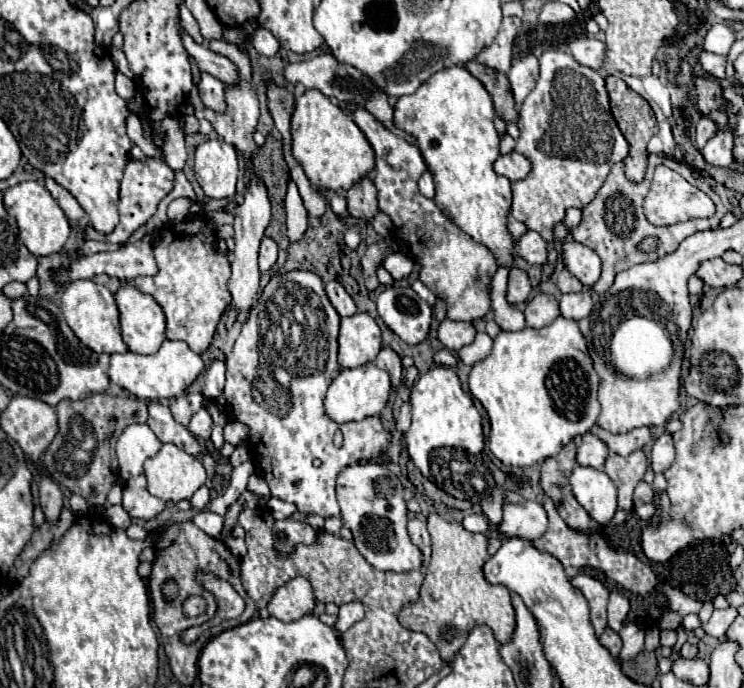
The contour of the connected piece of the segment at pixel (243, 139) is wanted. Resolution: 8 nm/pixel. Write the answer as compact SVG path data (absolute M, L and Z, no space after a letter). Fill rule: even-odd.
M209 41L209 49L213 53L219 53L219 55L225 55L227 59L231 59L237 67L237 75L239 75L239 81L237 85L225 85L225 111L223 113L217 113L213 109L205 108L203 111L193 111L193 114L201 120L207 119L213 129L225 139L229 141L231 145L235 145L237 151L241 151L241 155L245 157L245 161L249 163L249 153L257 153L257 145L253 141L253 131L255 131L255 125L257 125L257 117L259 117L259 101L257 101L257 95L255 91L251 89L251 63L249 63L249 57L247 53L239 47L239 45L233 45L233 43L227 43L227 41Z

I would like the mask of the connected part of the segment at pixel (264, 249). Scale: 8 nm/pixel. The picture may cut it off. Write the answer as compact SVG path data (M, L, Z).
M263 237L261 239L261 247L259 247L259 269L261 273L267 273L277 261L277 243L271 237Z

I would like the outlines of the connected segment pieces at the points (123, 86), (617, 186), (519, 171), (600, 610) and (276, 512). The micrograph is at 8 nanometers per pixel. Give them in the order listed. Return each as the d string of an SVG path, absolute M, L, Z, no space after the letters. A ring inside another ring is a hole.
M119 71L117 77L115 77L115 89L117 89L117 95L123 97L125 101L131 99L131 95L133 95L133 93L129 93L129 87L133 87L133 79L125 77L125 75Z
M649 155L649 167L647 167L647 173L645 173L645 179L641 183L633 183L625 177L623 173L623 163L615 163L603 183L603 187L597 191L595 199L583 209L583 221L581 225L575 229L575 235L573 239L591 247L599 257L601 257L601 263L603 263L603 271L601 271L601 277L599 281L591 287L597 295L603 295L611 285L613 285L613 279L619 271L623 269L629 269L633 265L639 265L639 263L645 263L645 261L655 261L655 257L663 257L665 253L671 253L673 247L679 247L679 243L697 233L697 231L705 231L705 229L717 229L719 227L719 221L721 217L727 213L725 205L721 203L719 195L703 181L699 181L697 177L693 177L693 169L687 165L687 163L681 163L681 161L675 161L671 157L659 157L659 155ZM657 165L667 165L671 169L675 169L679 175L683 175L691 185L699 187L701 191L705 191L717 205L717 213L713 217L707 217L707 219L691 219L691 221L685 221L685 223L675 223L671 227L655 227L647 221L647 217L643 215L643 199L649 191L649 185L651 185L651 179L653 179L653 169ZM645 235L655 235L659 237L659 249L653 251L653 253L641 253L637 251L637 243L645 237Z
M511 151L507 155L499 155L495 161L495 171L509 181L519 181L525 179L531 171L531 163L517 151Z
M579 573L573 579L573 585L587 597L589 607L591 607L591 623L595 627L595 633L601 635L603 629L607 627L607 597L609 591L603 587L601 581L593 579L591 575Z
M271 497L267 505L270 513L276 520L288 518L297 511L296 505L285 501L281 501L276 497Z

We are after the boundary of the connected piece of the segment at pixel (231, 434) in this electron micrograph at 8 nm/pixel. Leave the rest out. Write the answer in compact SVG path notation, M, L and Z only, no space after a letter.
M233 421L231 425L223 427L223 435L225 435L225 441L231 445L245 445L249 437L249 429L245 429L245 425L241 425L239 421Z

